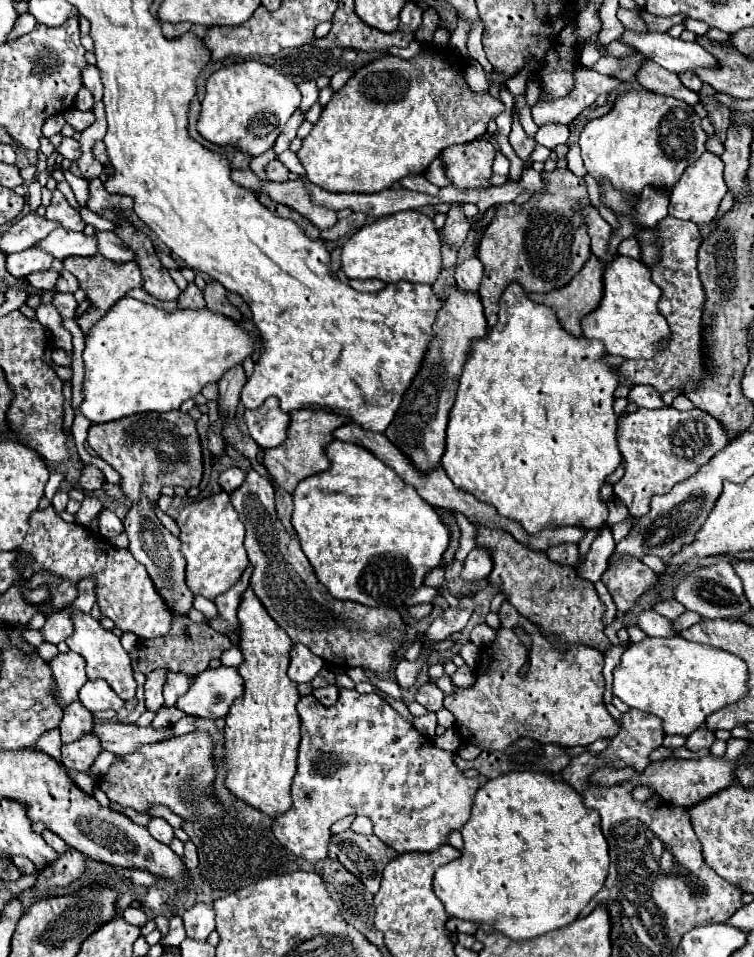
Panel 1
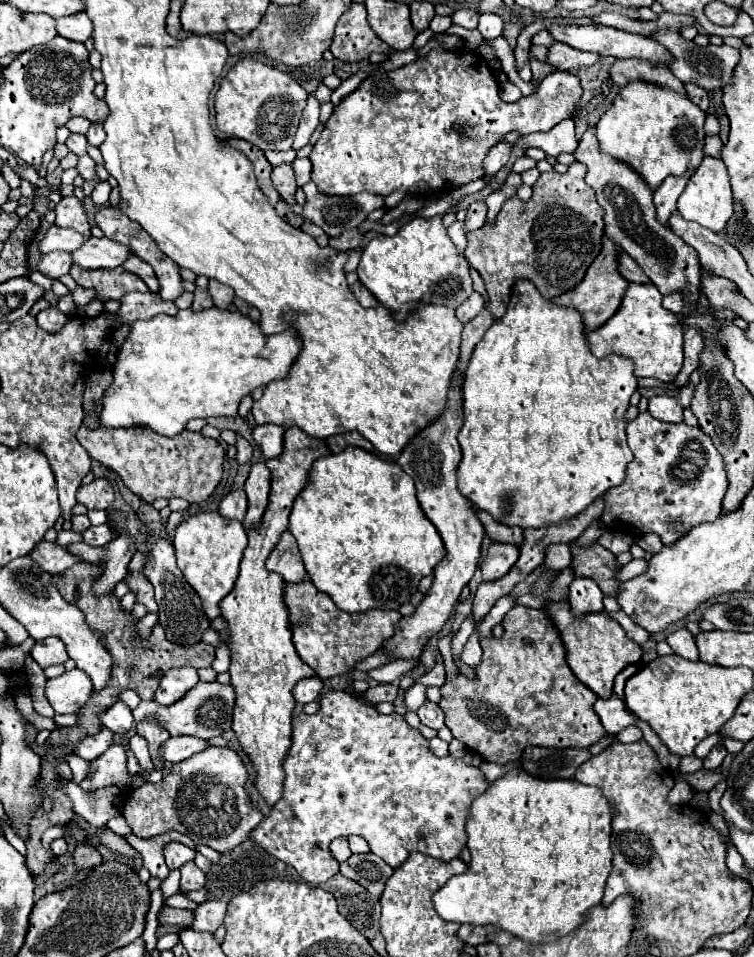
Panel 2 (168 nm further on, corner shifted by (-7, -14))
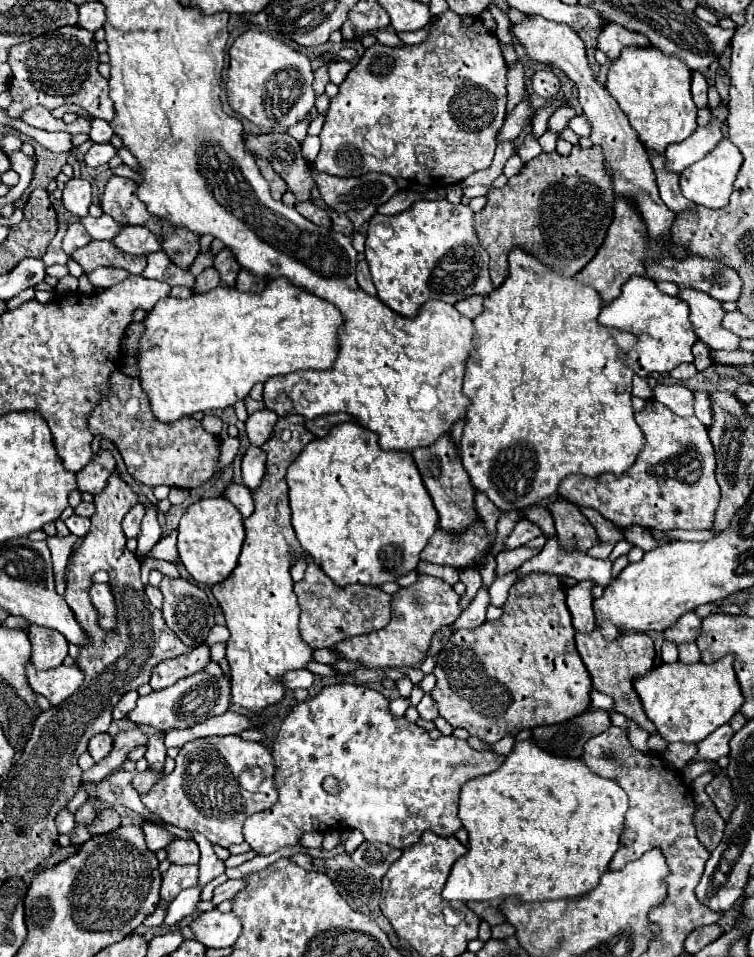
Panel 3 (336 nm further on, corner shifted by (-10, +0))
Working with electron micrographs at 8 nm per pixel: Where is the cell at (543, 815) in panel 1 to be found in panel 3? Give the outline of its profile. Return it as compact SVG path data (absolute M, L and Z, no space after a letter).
M519 741L515 743L513 751L507 755L505 763L483 777L471 779L461 787L461 797L459 797L459 819L463 827L469 833L469 845L467 845L467 855L455 861L449 879L443 887L441 897L447 901L459 899L459 901L489 901L489 899L499 899L499 897L515 897L519 901L531 901L531 897L581 897L595 889L599 885L601 875L609 869L609 861L613 859L615 851L619 849L619 835L623 831L623 817L627 811L627 795L625 791L613 783L611 779L605 779L601 775L593 775L589 767L581 759L565 759L565 757L553 757L539 749L533 741Z

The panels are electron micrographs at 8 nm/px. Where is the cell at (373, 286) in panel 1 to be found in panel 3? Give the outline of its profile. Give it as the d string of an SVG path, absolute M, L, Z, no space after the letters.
M359 261L359 263L357 263L357 283L359 283L359 287L361 287L365 293L377 295L375 285L373 285L373 281L371 281L371 273L369 273L367 261Z

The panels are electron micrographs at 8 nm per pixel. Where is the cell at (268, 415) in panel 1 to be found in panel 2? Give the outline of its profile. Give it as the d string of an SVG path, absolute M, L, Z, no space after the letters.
M258 425L252 429L252 441L266 459L274 459L282 453L284 429L280 425Z

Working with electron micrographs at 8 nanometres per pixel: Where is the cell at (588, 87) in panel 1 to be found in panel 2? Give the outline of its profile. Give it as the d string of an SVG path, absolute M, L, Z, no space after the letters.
M432 49L424 59L418 59L410 65L404 65L400 69L394 71L374 71L370 73L362 85L346 95L336 107L332 117L326 121L324 131L320 135L320 139L316 141L312 153L310 153L310 161L312 161L312 181L318 185L318 189L326 195L356 195L360 191L372 191L378 195L390 195L392 191L404 191L404 193L412 193L412 195L430 195L430 193L438 193L444 191L446 185L464 185L466 179L482 169L482 159L486 157L486 153L490 151L490 147L494 147L498 141L504 139L504 135L508 131L520 131L522 135L534 133L534 131L550 131L556 123L560 123L562 119L570 119L572 111L576 111L576 103L582 95L582 87L580 87L580 79L572 73L562 73L562 71L554 71L550 75L546 75L540 85L538 85L538 93L532 93L528 97L522 97L516 103L504 103L500 99L500 87L498 87L498 79L494 69L486 63L486 59L482 59L480 53L474 51L444 51L444 49Z

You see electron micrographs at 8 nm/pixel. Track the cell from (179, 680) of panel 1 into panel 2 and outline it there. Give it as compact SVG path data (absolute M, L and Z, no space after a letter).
M178 667L164 673L160 679L160 687L154 693L154 701L160 705L172 705L182 695L186 695L188 689L192 689L198 683L198 673L194 667Z

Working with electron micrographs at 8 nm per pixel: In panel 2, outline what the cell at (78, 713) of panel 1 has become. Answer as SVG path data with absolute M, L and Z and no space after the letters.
M102 729L98 735L86 737L82 745L76 749L76 753L86 761L94 761L110 747L110 743L112 743L112 733L108 729Z

